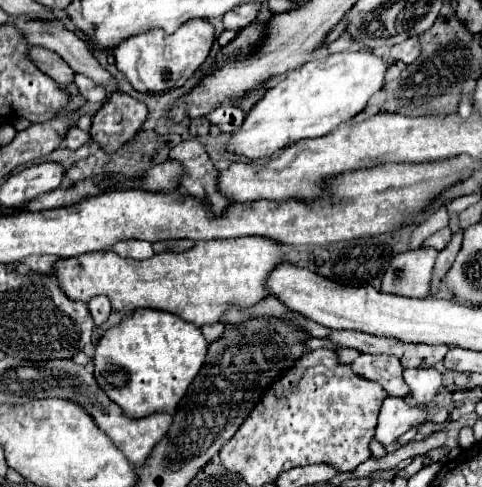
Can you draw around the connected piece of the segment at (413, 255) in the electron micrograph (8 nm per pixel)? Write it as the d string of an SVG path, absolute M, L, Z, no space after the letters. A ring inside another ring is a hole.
M419 248L397 254L381 280L381 292L401 294L409 298L425 298L429 292L431 272L437 258L437 250Z

